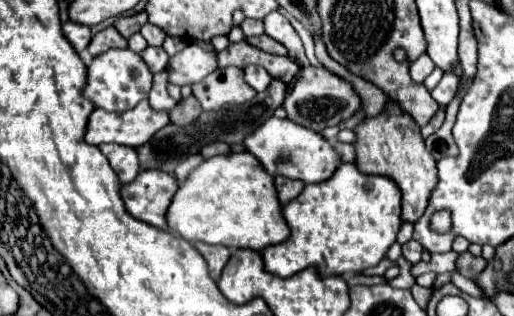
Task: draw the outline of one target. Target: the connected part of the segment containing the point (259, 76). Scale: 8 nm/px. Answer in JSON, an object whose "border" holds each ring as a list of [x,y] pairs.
{"border":[[[247,66],[245,68],[245,80],[251,88],[261,92],[261,90],[267,90],[267,86],[271,82],[271,76],[263,66]]]}

